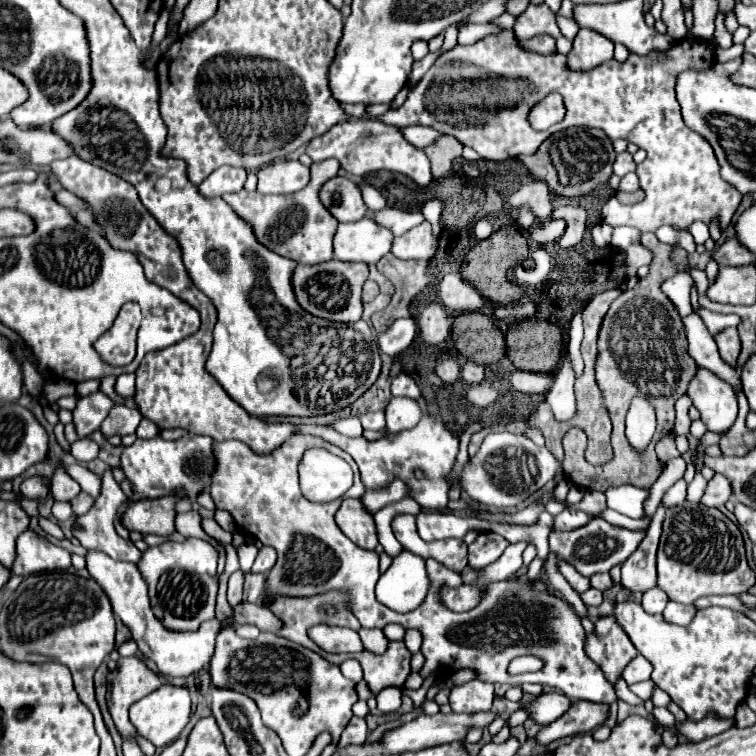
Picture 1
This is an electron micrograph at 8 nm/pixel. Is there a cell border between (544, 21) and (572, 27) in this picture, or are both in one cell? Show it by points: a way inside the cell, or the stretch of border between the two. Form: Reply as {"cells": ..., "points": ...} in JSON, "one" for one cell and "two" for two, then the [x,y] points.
{"cells":"two","points":[[556,15],[555,17],[557,20],[557,25],[560,29],[560,32],[562,33],[562,36],[571,41]]}

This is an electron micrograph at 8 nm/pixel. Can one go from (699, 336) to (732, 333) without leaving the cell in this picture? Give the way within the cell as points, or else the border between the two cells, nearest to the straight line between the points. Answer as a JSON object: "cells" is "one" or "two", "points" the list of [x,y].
{"cells":"two","points":[[715,337],[715,341],[718,345],[719,353],[722,357],[722,360],[724,362],[727,362],[734,370],[737,370]]}

